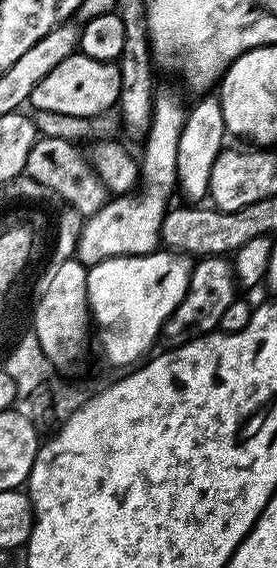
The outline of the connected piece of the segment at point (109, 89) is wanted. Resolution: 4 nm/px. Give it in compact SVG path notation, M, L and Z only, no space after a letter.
M74 52L63 60L63 64L51 68L35 92L31 92L28 105L36 110L61 112L68 116L91 118L98 114L108 114L121 101L121 68L117 62L100 62L91 60L91 56Z

